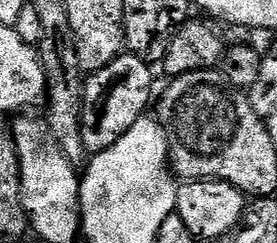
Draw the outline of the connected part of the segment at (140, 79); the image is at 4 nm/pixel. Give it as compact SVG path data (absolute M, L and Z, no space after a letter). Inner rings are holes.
M121 54L85 79L84 105L80 108L80 130L82 142L89 153L98 154L107 148L114 148L127 132L132 131L135 124L140 123L140 117L149 111L148 99L151 98L152 92L148 87L152 84L152 72L153 69L138 57Z

